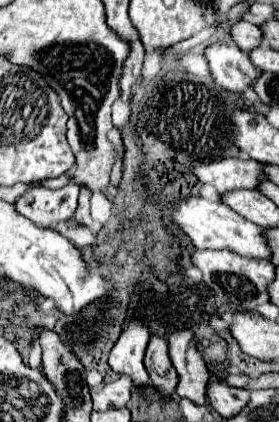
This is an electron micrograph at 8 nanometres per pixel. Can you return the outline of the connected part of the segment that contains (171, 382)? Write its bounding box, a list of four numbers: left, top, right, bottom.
[144,337,178,399]

